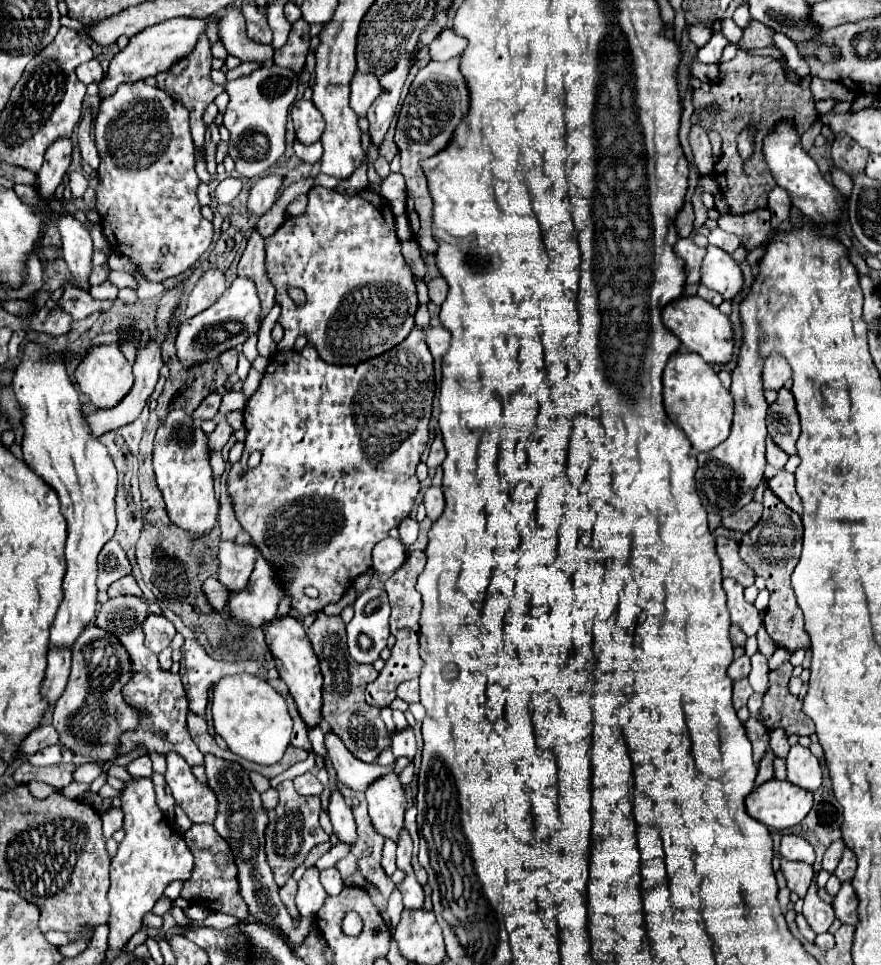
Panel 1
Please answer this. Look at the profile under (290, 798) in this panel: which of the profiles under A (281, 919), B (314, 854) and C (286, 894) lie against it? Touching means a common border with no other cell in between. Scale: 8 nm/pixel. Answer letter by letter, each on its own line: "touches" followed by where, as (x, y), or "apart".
A: touches (266, 858)
B: touches (313, 847)
C: touches (285, 883)

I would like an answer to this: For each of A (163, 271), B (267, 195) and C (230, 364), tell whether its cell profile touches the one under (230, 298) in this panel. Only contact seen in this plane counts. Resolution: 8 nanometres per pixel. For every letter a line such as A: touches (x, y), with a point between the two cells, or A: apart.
A: apart
B: apart
C: touches (224, 351)

